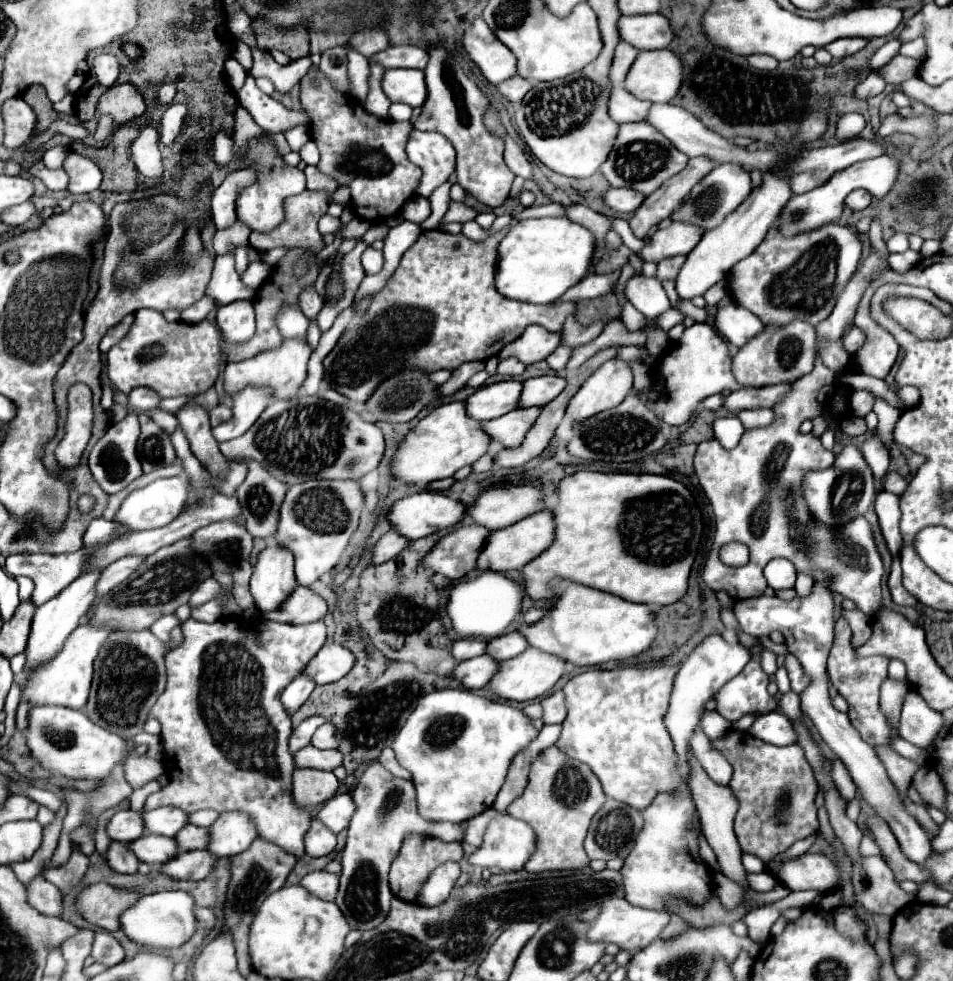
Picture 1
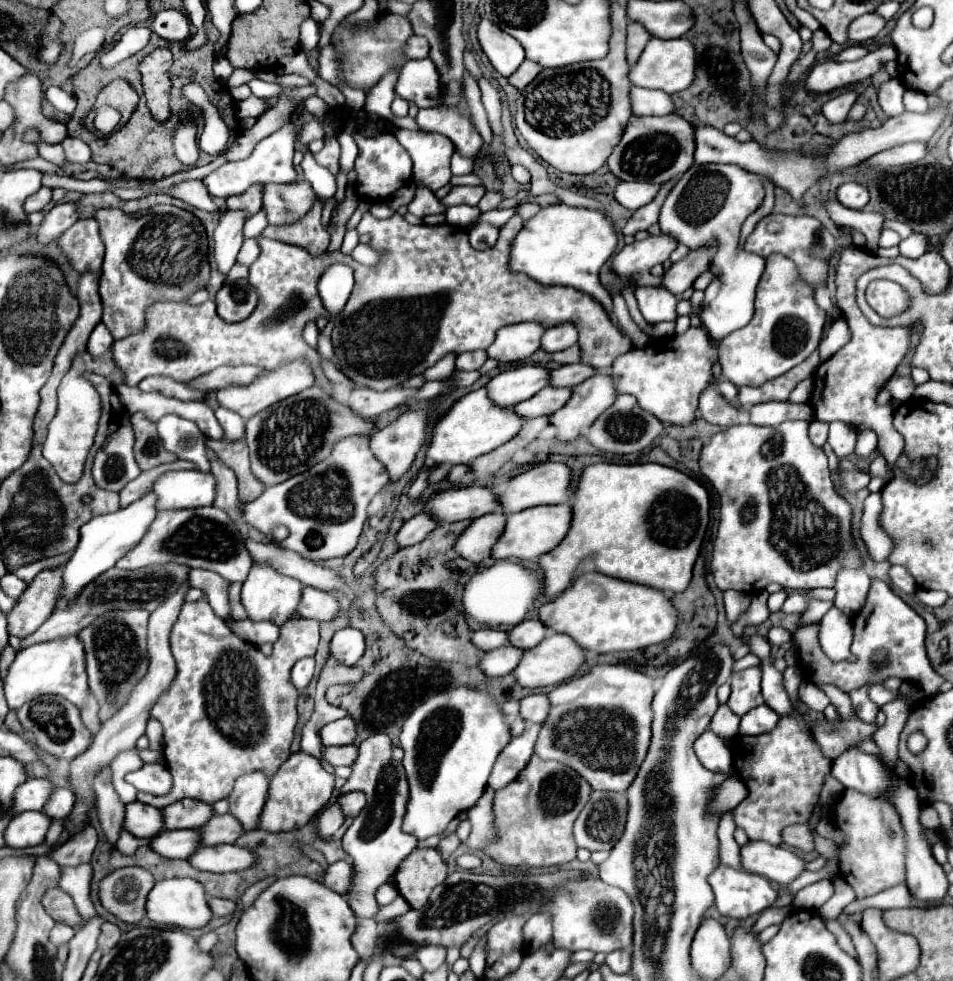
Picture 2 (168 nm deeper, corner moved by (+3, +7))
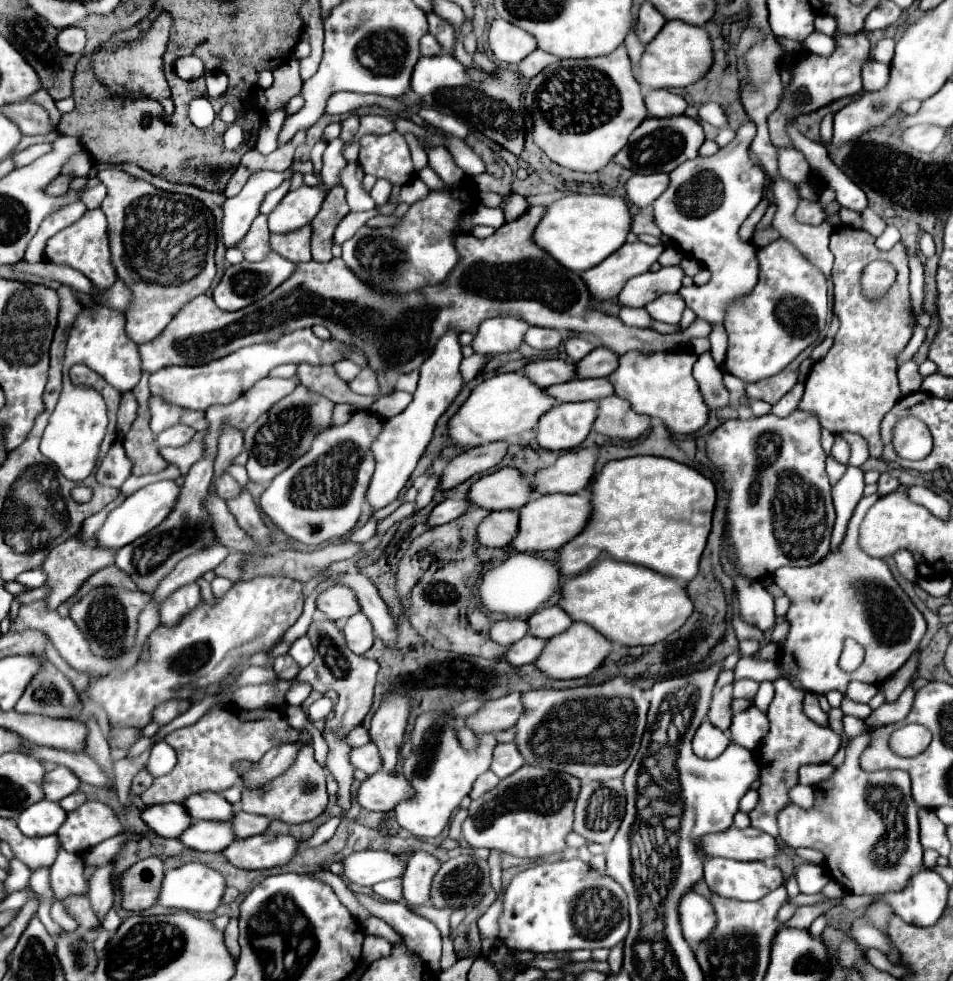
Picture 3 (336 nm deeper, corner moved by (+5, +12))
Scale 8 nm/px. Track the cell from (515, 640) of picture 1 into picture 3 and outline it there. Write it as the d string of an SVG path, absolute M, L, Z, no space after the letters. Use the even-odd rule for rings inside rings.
M559 606L543 608L537 614L533 614L527 622L529 622L529 632L533 636L547 638L547 640L557 636L557 634L561 634L563 630L567 630L573 624L571 616Z

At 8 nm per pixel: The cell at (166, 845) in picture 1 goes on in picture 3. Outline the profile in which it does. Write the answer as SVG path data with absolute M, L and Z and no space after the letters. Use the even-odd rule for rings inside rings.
M195 822L179 840L193 850L223 852L237 840L237 836L233 834L231 822Z

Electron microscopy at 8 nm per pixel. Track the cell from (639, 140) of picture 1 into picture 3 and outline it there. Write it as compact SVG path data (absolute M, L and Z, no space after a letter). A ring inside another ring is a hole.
M651 116L637 130L633 130L629 144L613 160L633 170L635 174L655 174L655 172L669 174L681 162L695 158L703 142L705 142L705 134L697 120L687 118L687 116L673 116L673 118L653 118Z

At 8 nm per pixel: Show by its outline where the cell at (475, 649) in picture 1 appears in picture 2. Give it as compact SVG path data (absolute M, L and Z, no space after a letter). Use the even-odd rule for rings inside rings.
M479 629L479 631L473 631L471 643L479 651L491 651L495 647L503 647L507 643L507 631L503 631L503 629Z

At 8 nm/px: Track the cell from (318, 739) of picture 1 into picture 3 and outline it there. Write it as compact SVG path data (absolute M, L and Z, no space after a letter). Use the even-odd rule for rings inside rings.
M357 726L357 730L353 730L353 734L349 734L349 744L353 748L357 746L363 746L363 744L369 744L371 738L369 738L369 732L363 730L363 726Z

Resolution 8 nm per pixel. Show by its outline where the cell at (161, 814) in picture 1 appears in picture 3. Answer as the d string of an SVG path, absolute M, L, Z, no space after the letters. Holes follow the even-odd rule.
M193 794L183 806L195 820L229 820L235 814L233 804L229 804L221 794Z

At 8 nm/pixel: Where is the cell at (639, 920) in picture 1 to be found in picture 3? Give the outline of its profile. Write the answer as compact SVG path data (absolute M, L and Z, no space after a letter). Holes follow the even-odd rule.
M581 860L543 862L519 872L503 892L503 910L499 916L499 940L511 952L557 954L575 948L613 948L629 932L627 894L613 878L599 874Z

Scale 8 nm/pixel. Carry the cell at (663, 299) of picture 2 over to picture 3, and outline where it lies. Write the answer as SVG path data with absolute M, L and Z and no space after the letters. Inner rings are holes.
M665 294L665 296L657 298L655 302L651 302L645 310L651 314L651 318L655 318L659 322L679 324L681 314L685 310L685 302L679 294Z

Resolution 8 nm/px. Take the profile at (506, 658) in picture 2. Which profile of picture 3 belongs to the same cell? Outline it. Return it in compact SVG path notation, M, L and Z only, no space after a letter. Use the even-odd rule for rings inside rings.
M529 634L529 636L521 638L521 642L515 642L507 650L505 658L509 658L509 662L513 662L515 666L521 666L525 662L535 662L539 658L539 654L543 652L543 648L545 648L545 640Z

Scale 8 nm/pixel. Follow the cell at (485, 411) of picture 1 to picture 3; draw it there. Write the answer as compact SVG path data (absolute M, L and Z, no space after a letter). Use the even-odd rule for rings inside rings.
M559 358L531 362L523 368L523 374L529 374L529 378L537 382L537 386L547 386L547 388L553 384L561 384L561 382L569 382L577 378L575 364L567 360L559 360Z

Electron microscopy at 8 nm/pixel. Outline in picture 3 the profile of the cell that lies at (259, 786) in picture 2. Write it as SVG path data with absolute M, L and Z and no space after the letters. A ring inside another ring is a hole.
M293 742L293 744L281 744L273 750L269 750L257 764L255 768L243 776L243 784L245 786L261 786L267 780L273 780L273 776L283 774L297 758L297 752L303 744L301 742Z

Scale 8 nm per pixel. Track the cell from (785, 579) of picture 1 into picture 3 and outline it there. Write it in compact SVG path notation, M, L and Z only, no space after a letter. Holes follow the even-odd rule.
M743 574L735 576L735 592L739 602L739 616L743 622L759 628L761 632L775 626L773 596L757 580L745 578Z

